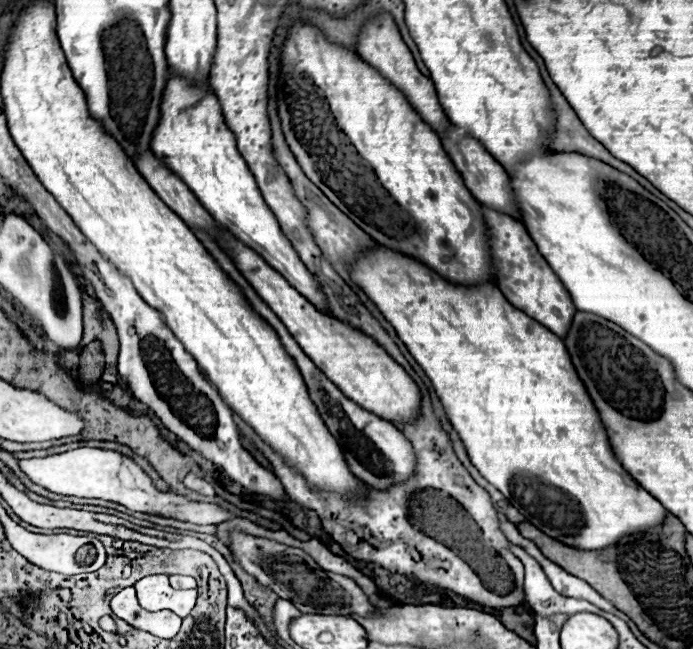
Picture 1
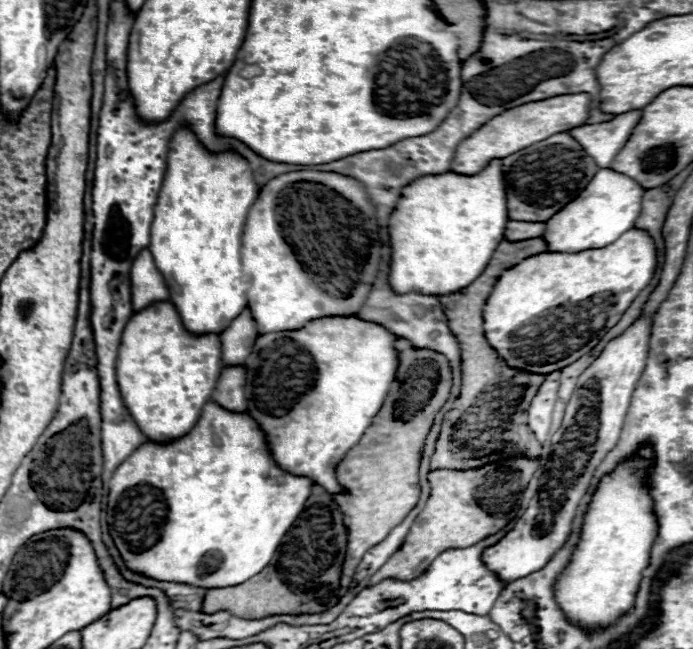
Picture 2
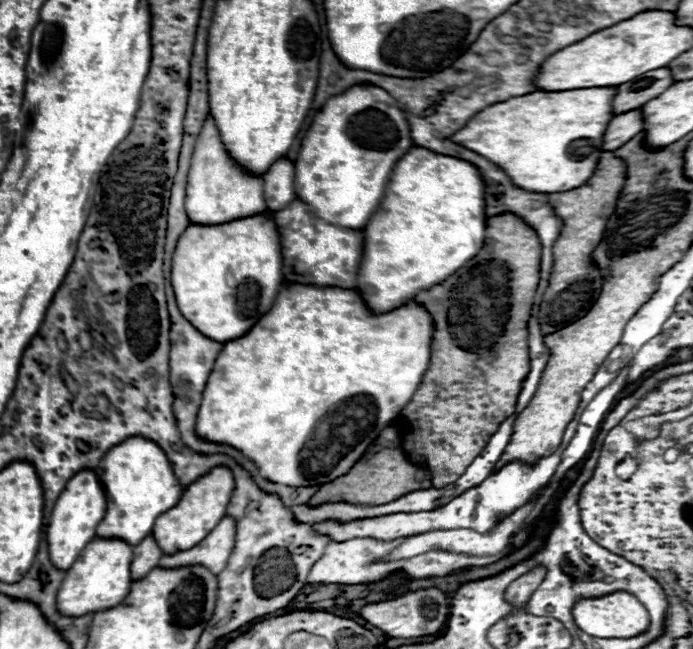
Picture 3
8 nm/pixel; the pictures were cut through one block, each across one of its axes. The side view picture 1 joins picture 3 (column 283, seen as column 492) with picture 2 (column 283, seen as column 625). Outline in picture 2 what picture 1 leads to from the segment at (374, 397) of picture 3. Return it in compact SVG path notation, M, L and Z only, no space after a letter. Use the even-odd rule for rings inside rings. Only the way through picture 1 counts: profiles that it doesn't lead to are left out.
M208 402L188 436L172 440L172 444L144 442L144 448L116 468L106 514L114 544L130 570L166 582L226 588L242 584L270 564L284 534L304 510L312 486L312 478L294 476L274 462L266 434L250 414L224 412L220 404ZM136 486L152 488L152 492L130 492Z

